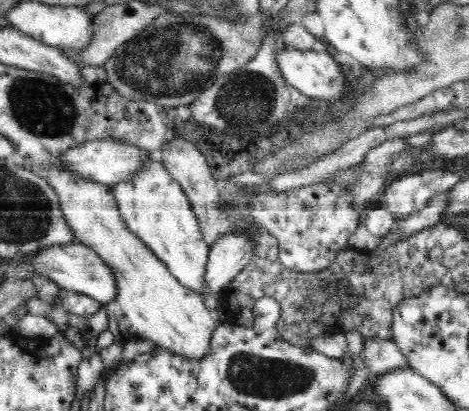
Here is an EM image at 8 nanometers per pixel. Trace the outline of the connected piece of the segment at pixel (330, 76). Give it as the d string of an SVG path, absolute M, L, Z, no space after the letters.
M281 47L277 51L277 66L284 76L284 79L297 92L301 91L303 96L311 97L315 101L325 101L326 103L335 103L341 101L345 95L345 75L341 67L335 63L333 55L317 47L309 51L291 50L290 47Z

